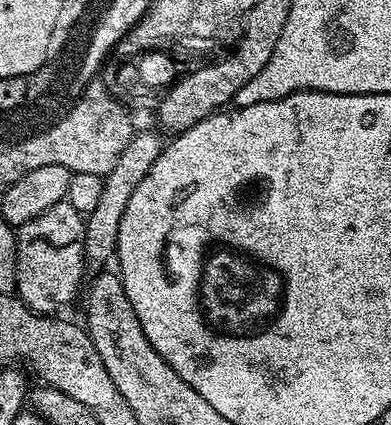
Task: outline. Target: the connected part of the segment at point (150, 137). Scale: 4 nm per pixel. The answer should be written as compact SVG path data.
M133 131L130 142L126 144L126 150L122 150L118 162L114 162L114 170L110 170L104 177L102 195L94 205L94 210L90 210L86 214L84 258L91 267L93 264L96 270L111 265L116 259L118 226L122 222L122 214L126 214L126 205L130 202L130 194L134 194L134 190L138 190L138 182L142 182L142 178L146 178L146 174L150 174L150 166L154 166L154 162L159 158L166 143L165 137L159 131L156 132Z

